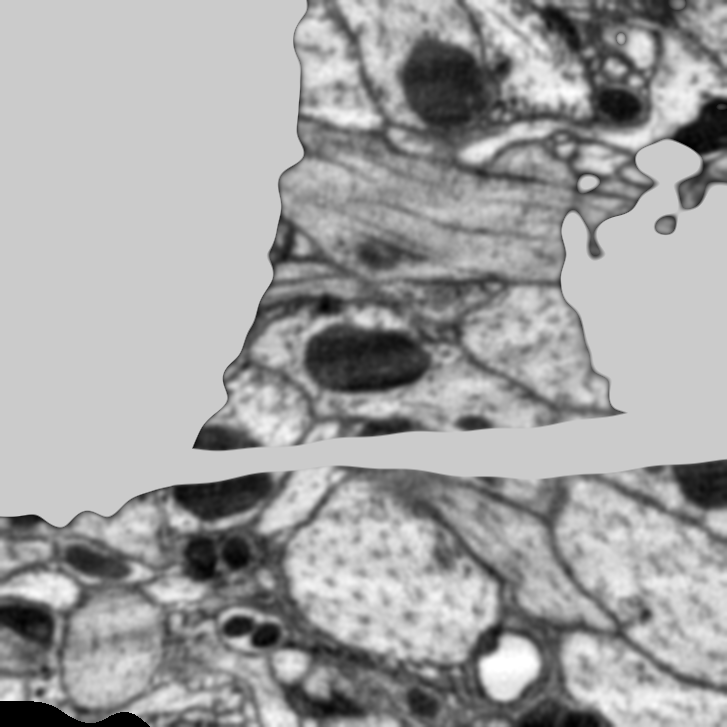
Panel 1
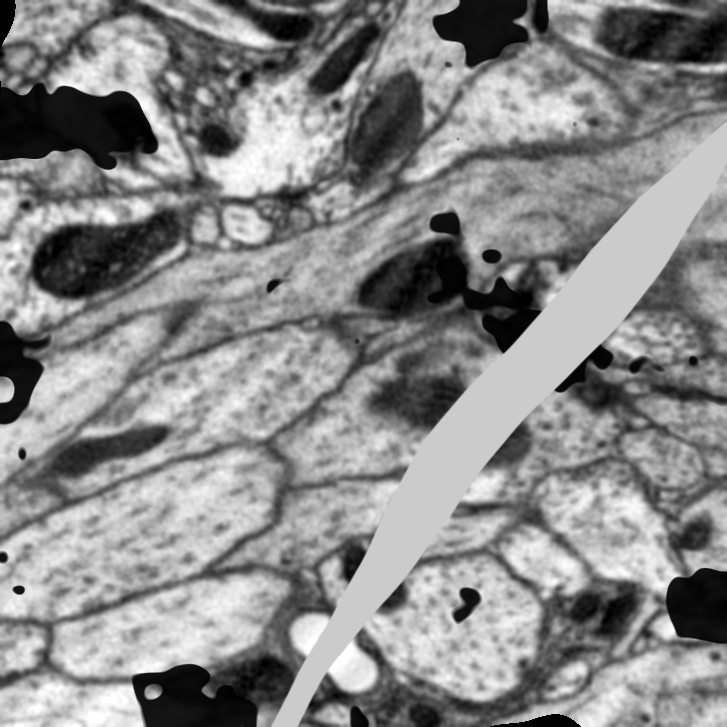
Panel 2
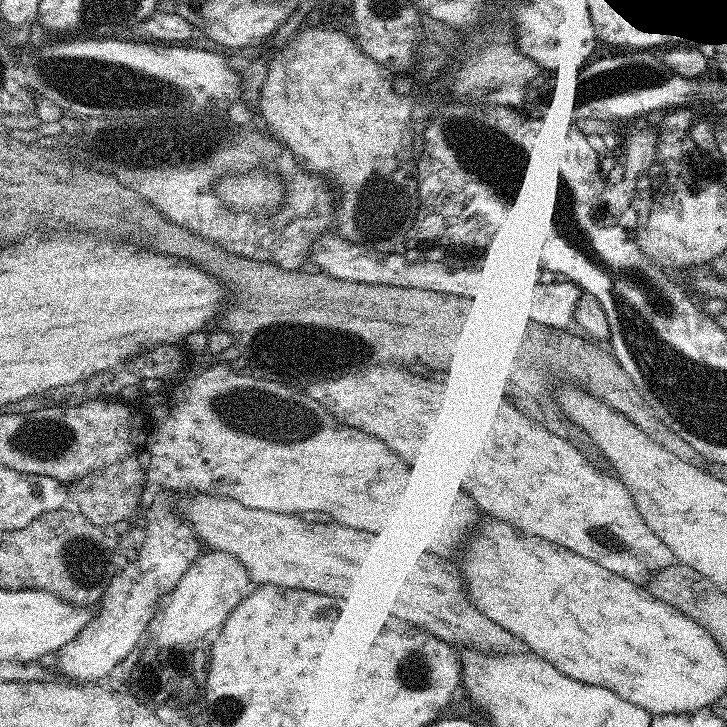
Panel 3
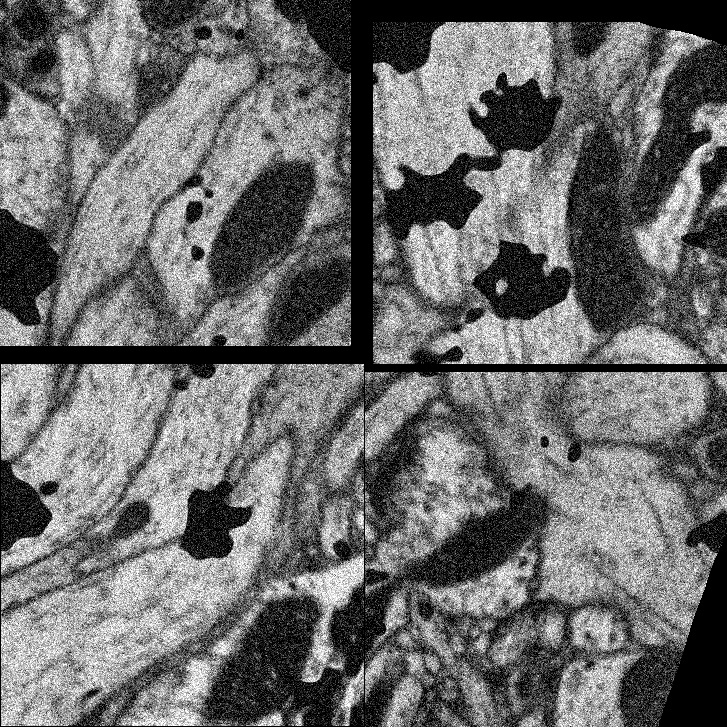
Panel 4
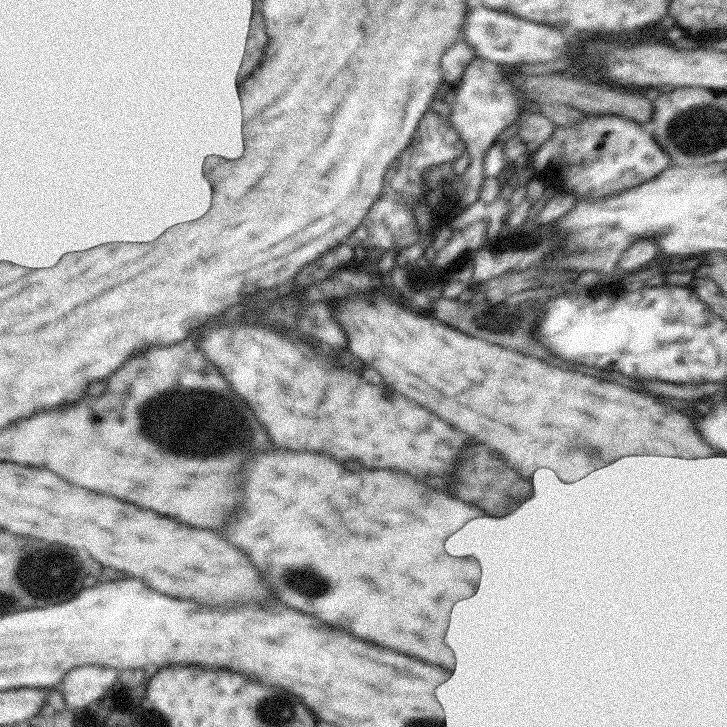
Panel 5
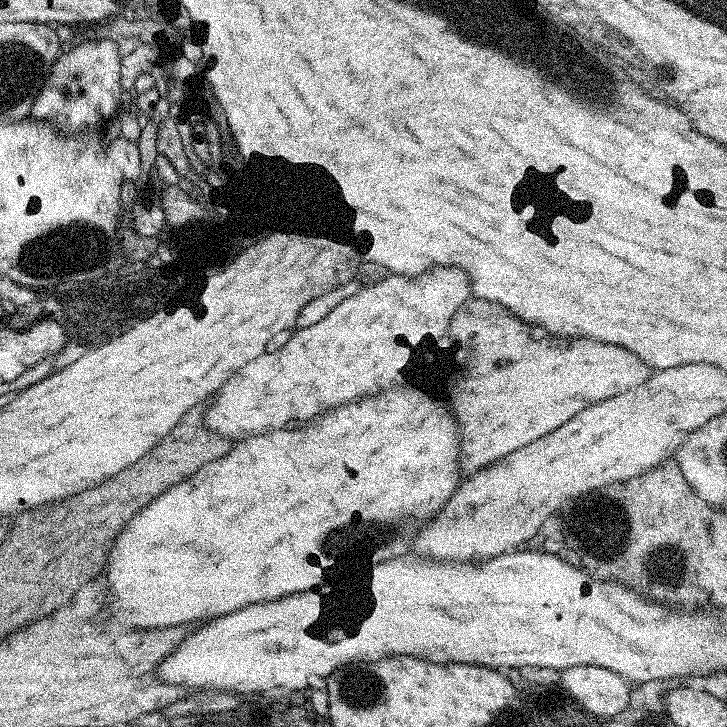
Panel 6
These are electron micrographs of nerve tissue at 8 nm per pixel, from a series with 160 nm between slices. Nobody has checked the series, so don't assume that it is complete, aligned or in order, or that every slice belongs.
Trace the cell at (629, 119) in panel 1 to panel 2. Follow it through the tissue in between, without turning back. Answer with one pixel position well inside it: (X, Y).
(205, 125)

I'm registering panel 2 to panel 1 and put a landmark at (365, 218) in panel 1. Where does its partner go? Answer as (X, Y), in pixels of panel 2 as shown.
(439, 247)

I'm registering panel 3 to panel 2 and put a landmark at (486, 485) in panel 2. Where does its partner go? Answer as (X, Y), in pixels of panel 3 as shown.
(268, 490)

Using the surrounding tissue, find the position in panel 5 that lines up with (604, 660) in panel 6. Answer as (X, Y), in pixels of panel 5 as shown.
(70, 665)

